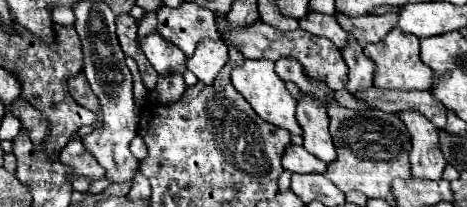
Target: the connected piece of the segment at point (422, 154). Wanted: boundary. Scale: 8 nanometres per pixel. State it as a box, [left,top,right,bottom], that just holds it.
[398,111,446,179]

